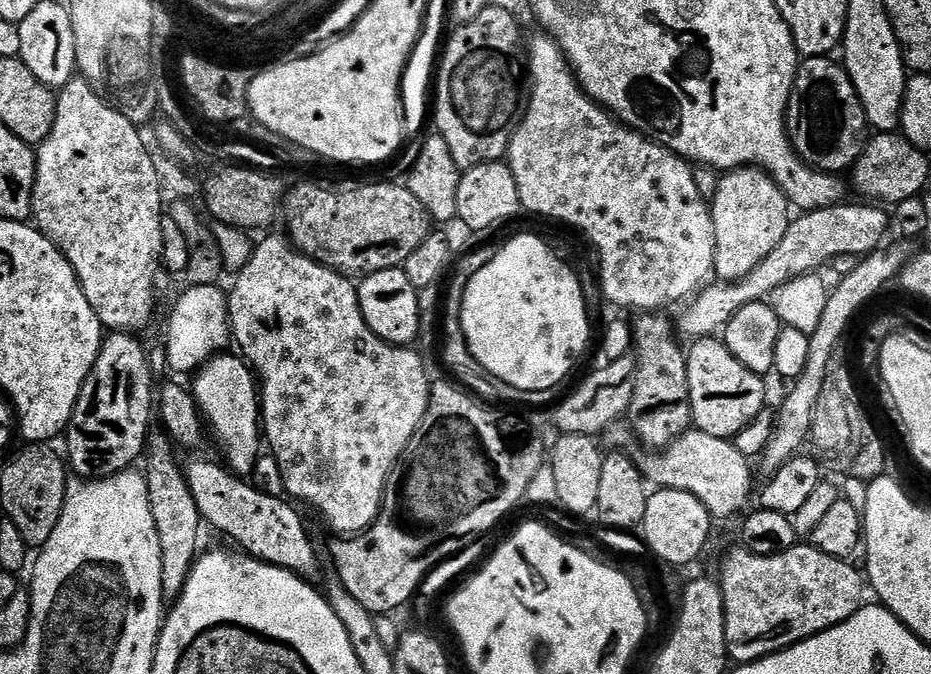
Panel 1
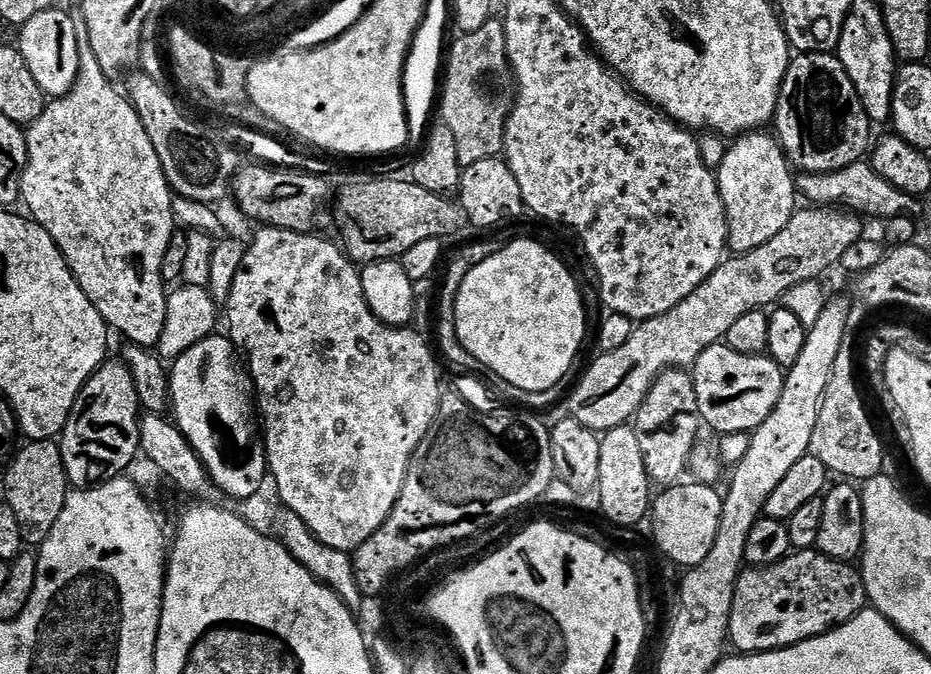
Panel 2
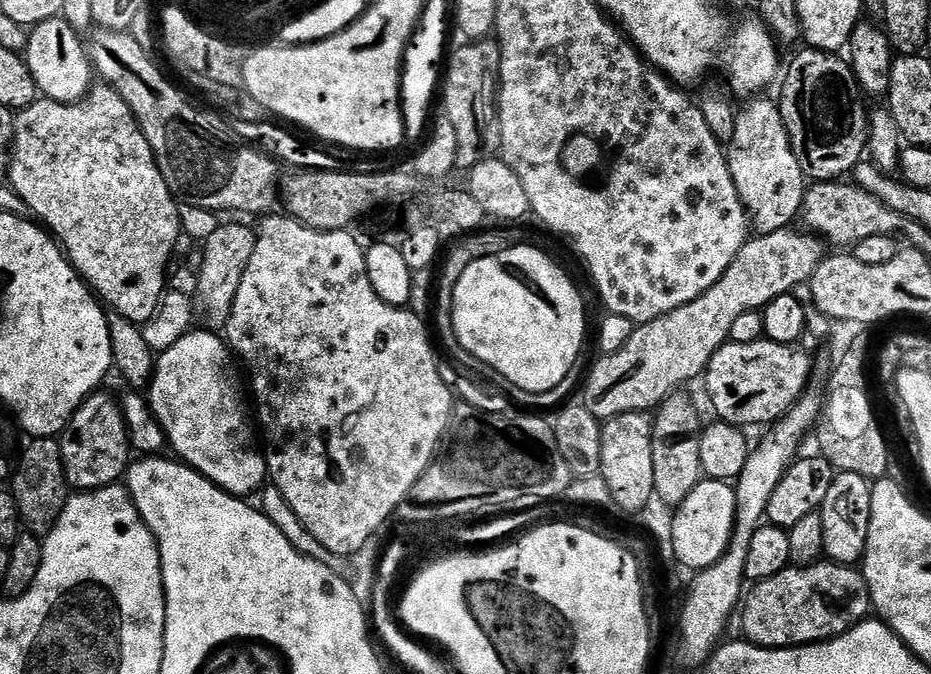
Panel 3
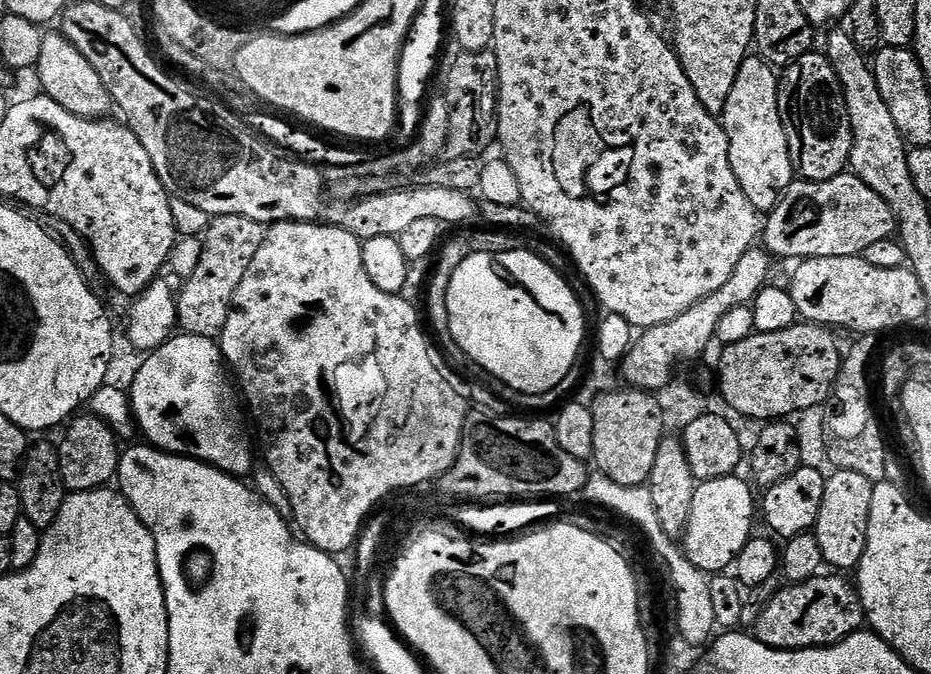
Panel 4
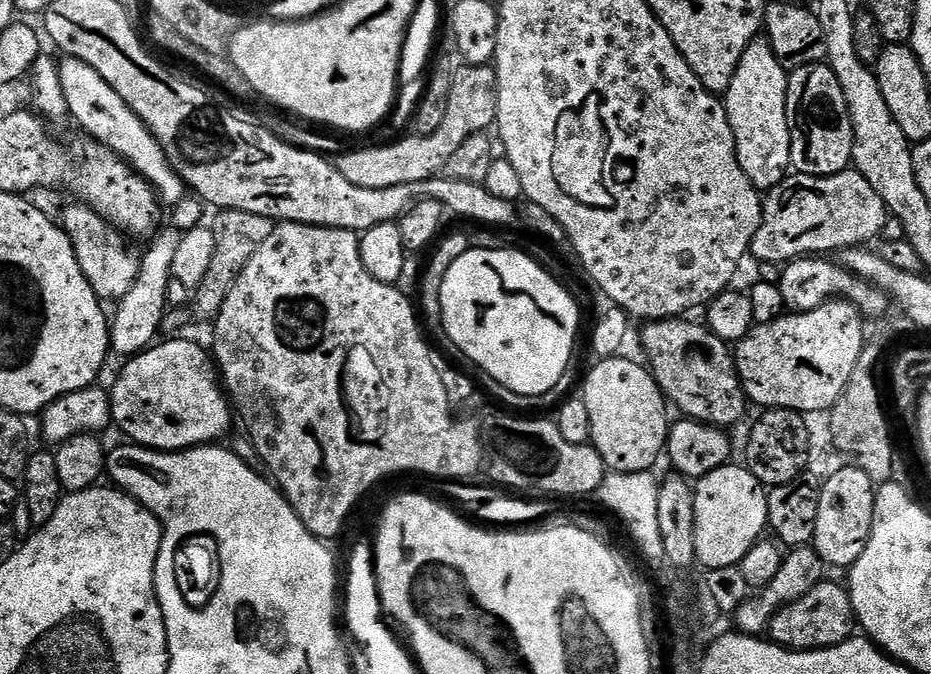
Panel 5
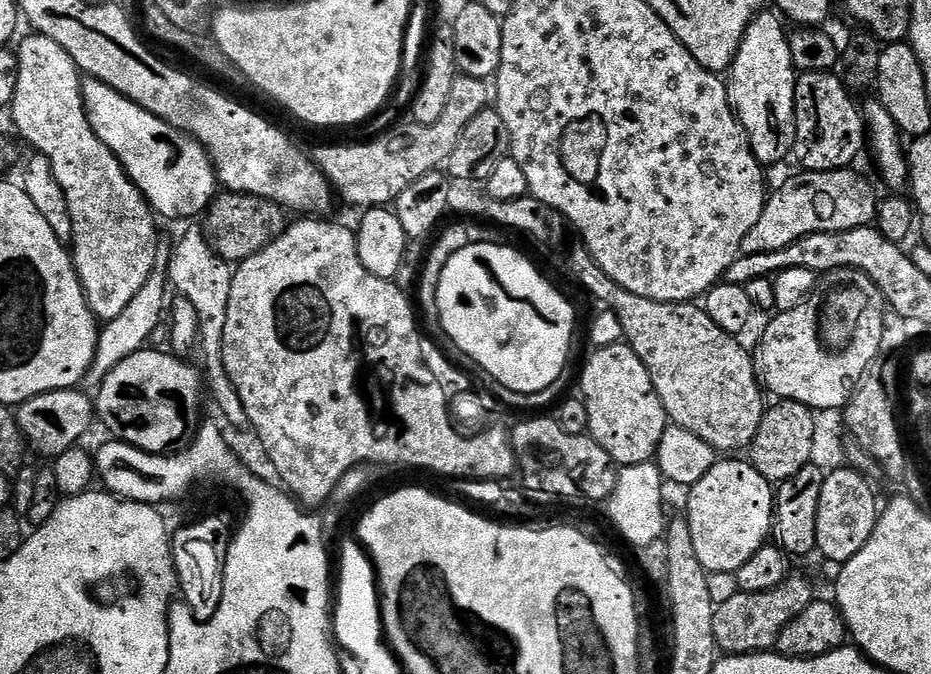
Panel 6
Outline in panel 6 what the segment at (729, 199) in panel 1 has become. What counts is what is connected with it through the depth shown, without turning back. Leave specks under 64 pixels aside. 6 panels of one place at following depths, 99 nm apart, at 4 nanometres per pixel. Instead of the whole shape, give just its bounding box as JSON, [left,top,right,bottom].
[726,10,798,166]

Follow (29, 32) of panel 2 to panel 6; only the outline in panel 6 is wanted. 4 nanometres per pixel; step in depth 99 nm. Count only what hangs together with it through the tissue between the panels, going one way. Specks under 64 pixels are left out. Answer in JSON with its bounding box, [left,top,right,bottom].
[83,79,218,220]

